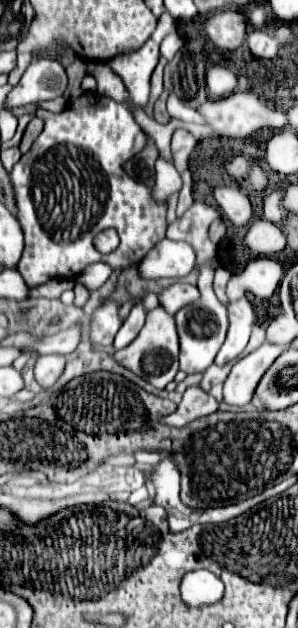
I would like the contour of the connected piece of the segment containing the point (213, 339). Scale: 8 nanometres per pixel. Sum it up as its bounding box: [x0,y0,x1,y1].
[175,259,227,373]

